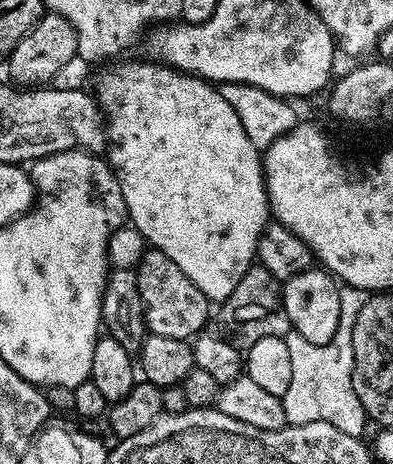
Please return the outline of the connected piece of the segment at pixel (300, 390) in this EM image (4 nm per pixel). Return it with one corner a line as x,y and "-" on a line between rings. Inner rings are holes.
349,285
342,287
339,325
330,342
325,344
308,342
293,329
285,334
287,350
290,351
291,359
291,383
287,393
282,397
282,404
286,421
289,424
323,421
330,422
345,434
361,436
364,433
367,417
354,388
352,335
355,319
359,316
359,311
363,310
370,295
365,288

